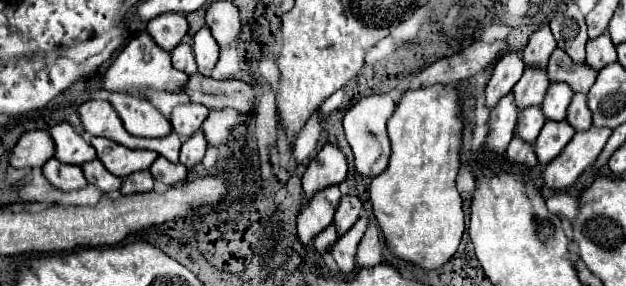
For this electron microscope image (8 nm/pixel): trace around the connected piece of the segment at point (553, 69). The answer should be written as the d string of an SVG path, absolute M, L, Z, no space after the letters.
M554 49L548 61L548 75L550 81L564 81L574 91L588 93L588 89L594 85L598 71L590 67L588 63L574 63L564 49Z

